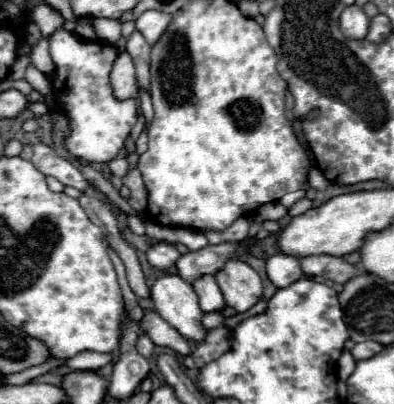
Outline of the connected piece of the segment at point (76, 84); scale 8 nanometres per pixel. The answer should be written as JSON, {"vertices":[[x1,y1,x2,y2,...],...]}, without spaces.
{"vertices":[[57,30,51,36,49,52,55,62,51,80,53,96,69,120,69,134,65,138,67,152,73,158,85,160,89,164,111,162,125,148,125,142,137,124,137,102,133,98,119,100,113,96,109,74,119,52,115,48,103,48,103,44,97,42,83,42,67,30]]}

